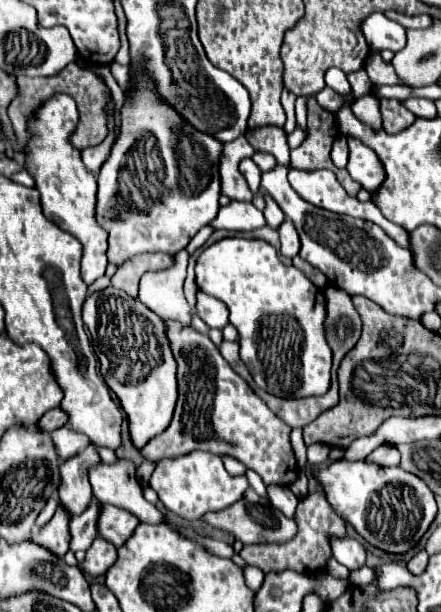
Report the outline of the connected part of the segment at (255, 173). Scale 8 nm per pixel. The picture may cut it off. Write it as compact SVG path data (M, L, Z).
M246 158L240 162L240 170L242 170L242 176L246 178L252 194L256 194L260 190L260 176L262 176L260 168L252 162L252 158Z

